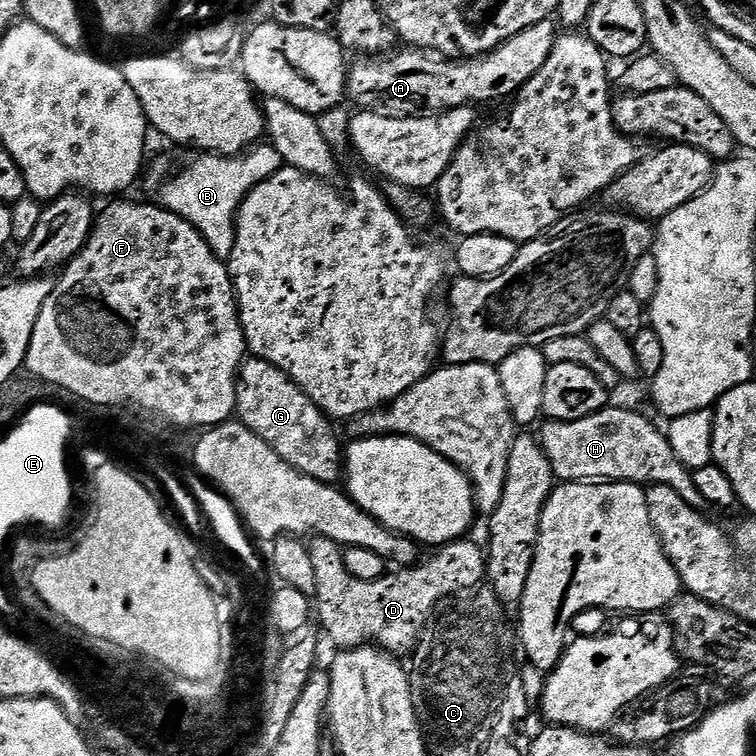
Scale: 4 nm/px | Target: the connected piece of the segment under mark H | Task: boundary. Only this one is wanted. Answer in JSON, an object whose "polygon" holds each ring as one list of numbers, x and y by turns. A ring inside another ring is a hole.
{"polygon":[[609,406,578,420,545,421,538,439,550,458,553,477,563,483,613,482,669,486,688,506,705,511,707,504,694,485,691,469,679,462,667,435,644,415]]}

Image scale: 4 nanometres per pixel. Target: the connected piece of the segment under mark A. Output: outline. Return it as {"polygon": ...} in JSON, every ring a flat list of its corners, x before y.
{"polygon":[[549,18,538,22,534,26,526,26,526,30,522,30,518,34,514,34,514,38,510,38,506,43,499,44,498,47,492,51,487,52,484,56,474,56,471,58,437,58,435,55,429,54,424,50,404,50,408,52,400,52,401,50,393,51,391,54,381,55,379,58,360,58,357,64,353,63,348,70,348,91,346,93,349,101,353,100,360,110,371,110,373,112,380,112,384,116,418,116,421,114,431,114,433,112,442,112,446,108,467,108,469,106,481,106,480,104,488,104,491,100,504,100,515,97,516,93,520,91,522,85,530,82,530,78,534,78,534,74,538,70,542,70,542,66,546,66,546,58,550,58,550,50,554,50,554,42,558,35,558,24,555,19]]}

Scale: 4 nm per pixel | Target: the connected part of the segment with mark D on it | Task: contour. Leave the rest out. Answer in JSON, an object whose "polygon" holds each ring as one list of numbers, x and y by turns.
{"polygon":[[312,536,307,541,308,553,310,554,310,566,314,566,314,586,316,594,314,597,314,612,320,615,320,624,324,632,337,645,340,650,350,648,363,648,368,645,383,648,389,654,401,654,408,652,420,640,420,631,428,624,432,611,436,608,439,600,447,596,456,596,467,588,475,589,483,585,486,580,486,552,472,541,472,538,461,538,453,543,445,544,439,549,437,556,432,556,428,561,417,563,415,566,396,570,393,576,384,576,371,584,368,580,359,580,354,573,348,569,344,561,341,545,335,544,325,536]]}

